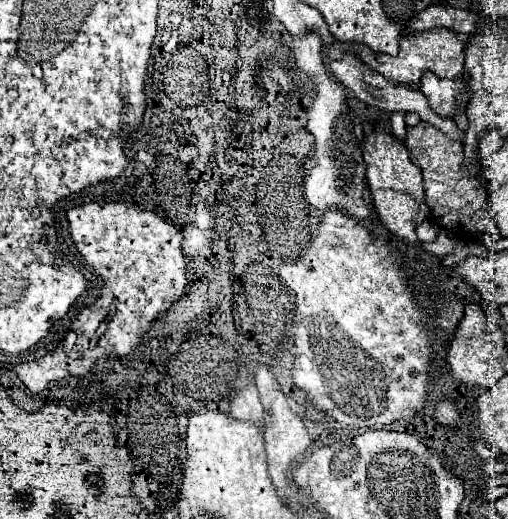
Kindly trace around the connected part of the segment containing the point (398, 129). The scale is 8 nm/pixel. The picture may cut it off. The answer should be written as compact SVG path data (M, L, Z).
M394 112L390 114L390 122L392 122L392 132L396 138L404 138L406 136L406 123L404 112Z

